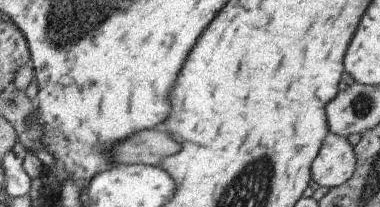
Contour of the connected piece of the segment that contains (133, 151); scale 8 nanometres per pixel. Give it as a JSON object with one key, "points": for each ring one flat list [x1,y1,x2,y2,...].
{"points":[[149,129,139,131,137,135,131,135,131,139,125,139,119,143,119,147,113,149,115,163,139,163,146,166,157,166,168,155,179,151,179,145,166,133]]}

